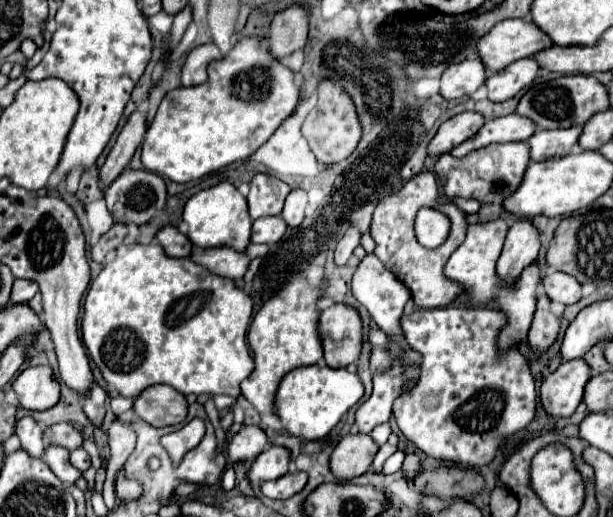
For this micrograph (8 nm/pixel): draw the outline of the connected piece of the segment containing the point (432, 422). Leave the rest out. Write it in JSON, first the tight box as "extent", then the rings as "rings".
{"extent":[394,308,536,468],"rings":[[[434,308],[416,310],[412,316],[402,316],[402,330],[408,344],[422,352],[422,374],[416,388],[396,398],[394,416],[402,434],[416,444],[424,454],[466,468],[488,466],[500,444],[514,432],[526,428],[536,412],[536,386],[530,374],[528,360],[516,346],[500,350],[498,336],[506,326],[506,314],[488,308]]]}

